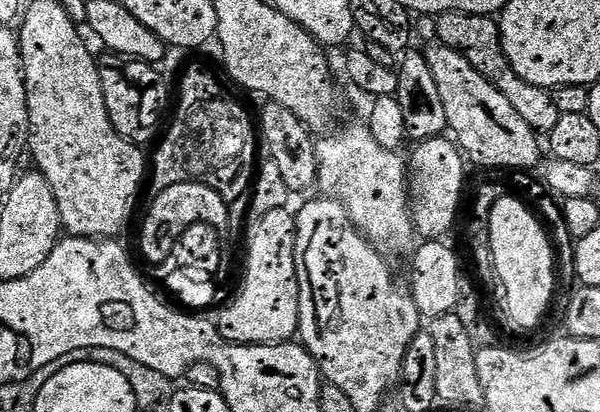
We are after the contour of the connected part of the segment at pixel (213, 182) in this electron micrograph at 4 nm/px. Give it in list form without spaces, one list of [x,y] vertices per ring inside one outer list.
[[[191,66],[184,72],[183,83],[179,86],[179,107],[175,110],[175,119],[167,135],[166,130],[162,135],[163,143],[155,154],[155,162],[153,158],[153,173],[149,178],[152,191],[158,192],[166,186],[182,182],[200,182],[216,190],[224,202],[234,204],[243,193],[246,195],[252,189],[257,177],[257,126],[253,118],[251,122],[250,112],[237,99],[231,98],[230,92],[223,87],[224,79],[220,78],[207,66]]]

